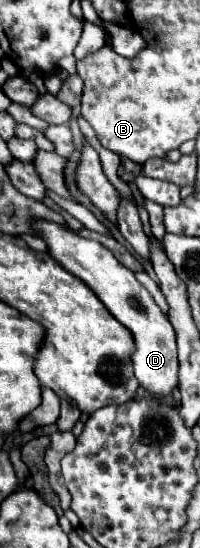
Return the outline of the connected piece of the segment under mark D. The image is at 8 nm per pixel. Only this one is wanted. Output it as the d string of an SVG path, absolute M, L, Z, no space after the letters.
M36 220L34 230L46 240L50 248L50 256L58 260L68 272L78 276L84 284L92 288L92 292L102 300L108 312L130 330L134 340L134 352L130 354L134 376L140 386L154 394L170 394L178 386L178 358L176 358L176 334L166 314L154 302L150 292L134 278L134 272L120 266L112 252L100 246L96 240L80 238L70 228L62 228L60 224L48 220Z

